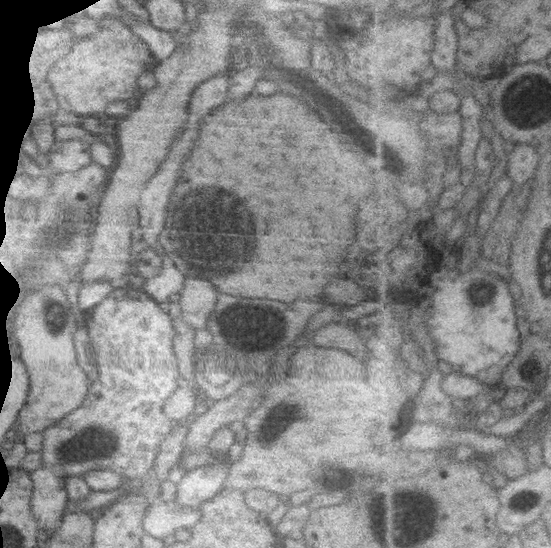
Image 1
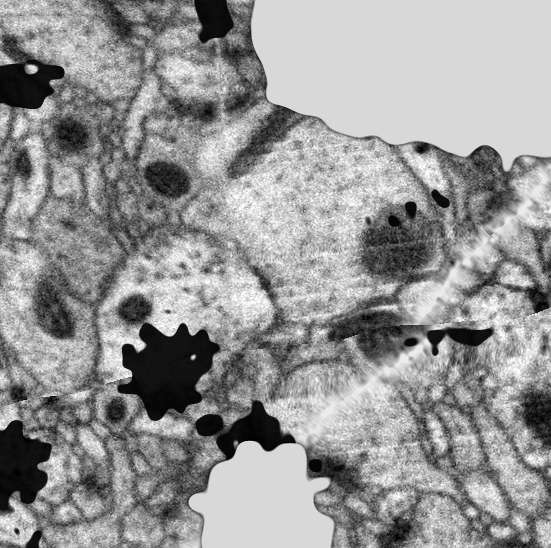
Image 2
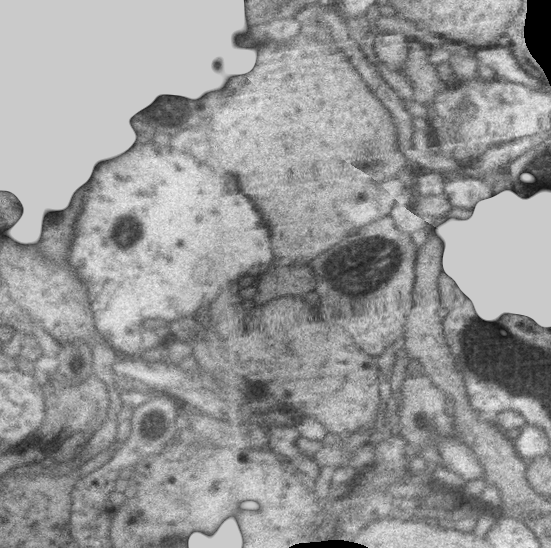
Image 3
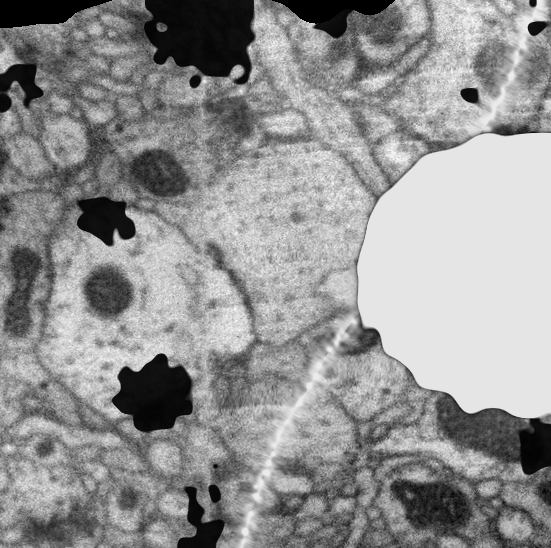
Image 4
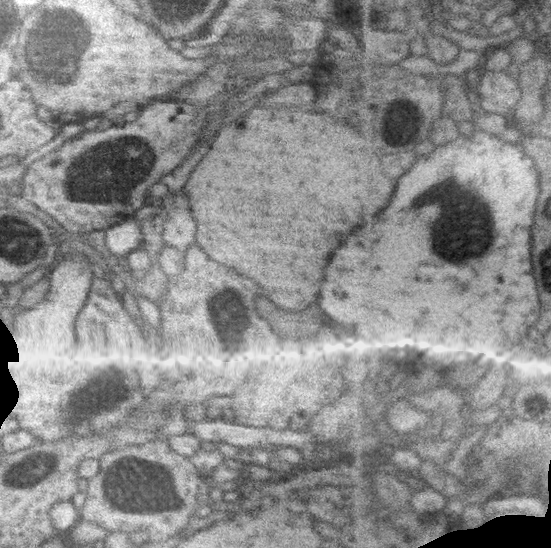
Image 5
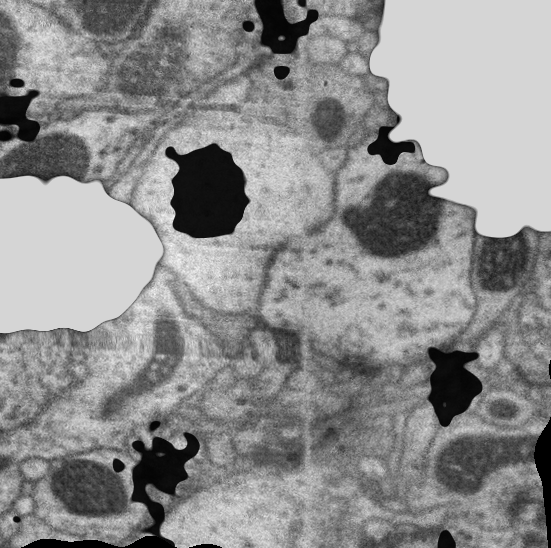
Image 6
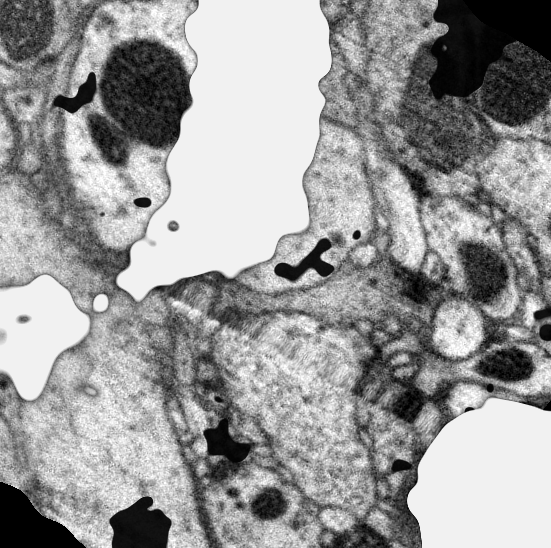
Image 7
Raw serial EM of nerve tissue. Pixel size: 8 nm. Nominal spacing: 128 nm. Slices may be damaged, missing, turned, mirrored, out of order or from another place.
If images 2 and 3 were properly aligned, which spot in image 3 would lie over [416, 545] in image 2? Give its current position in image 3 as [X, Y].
[373, 491]

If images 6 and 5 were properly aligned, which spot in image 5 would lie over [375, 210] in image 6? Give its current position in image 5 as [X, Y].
[440, 210]

